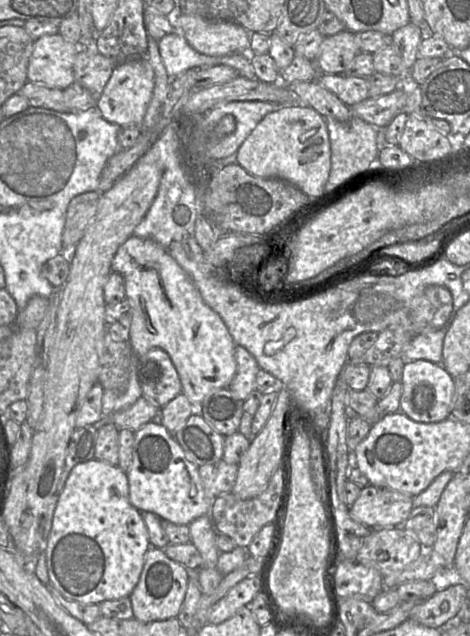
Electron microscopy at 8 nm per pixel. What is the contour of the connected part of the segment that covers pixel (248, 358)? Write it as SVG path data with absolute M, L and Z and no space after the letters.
M240 345L235 347L236 373L229 385L239 399L245 400L256 390L256 376L260 367L251 353Z

